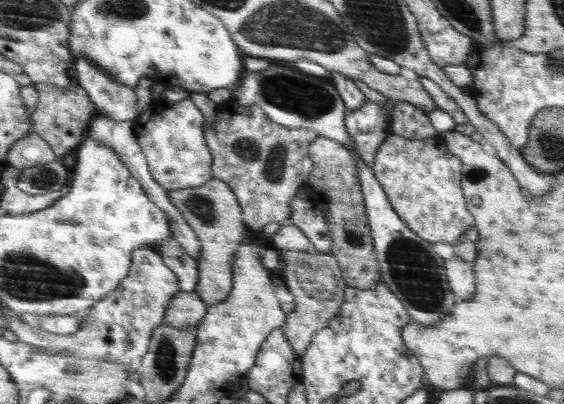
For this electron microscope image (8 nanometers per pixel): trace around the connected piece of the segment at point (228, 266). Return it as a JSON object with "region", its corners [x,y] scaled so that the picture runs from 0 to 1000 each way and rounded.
{"region":[[[378,441],[360,463],[303,473],[305,505],[316,515],[358,597],[358,693],[348,723],[374,757],[397,748],[413,718],[413,649],[420,619],[443,594],[433,522],[420,483],[397,446]]]}

